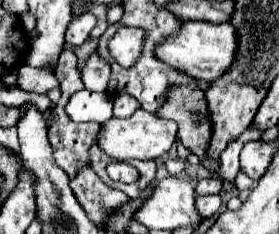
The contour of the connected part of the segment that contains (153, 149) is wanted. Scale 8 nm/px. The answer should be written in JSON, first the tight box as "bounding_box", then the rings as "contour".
{"bounding_box":[96,109,176,161],"contour":[[[138,109],[132,117],[128,119],[118,119],[112,117],[108,125],[100,125],[96,145],[116,161],[128,161],[128,159],[158,159],[164,155],[176,141],[176,123],[160,119],[152,113],[146,113],[144,109]]]}

